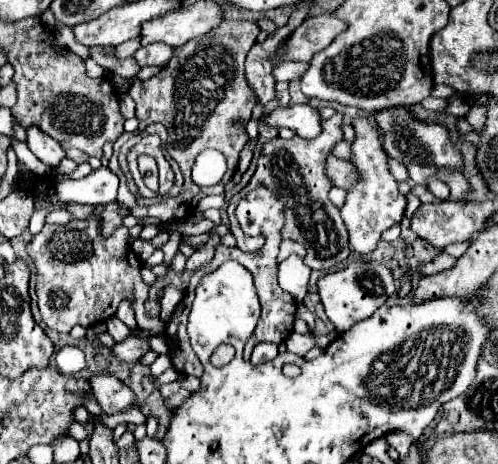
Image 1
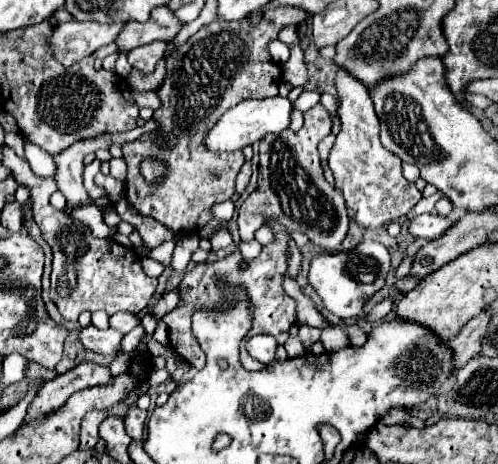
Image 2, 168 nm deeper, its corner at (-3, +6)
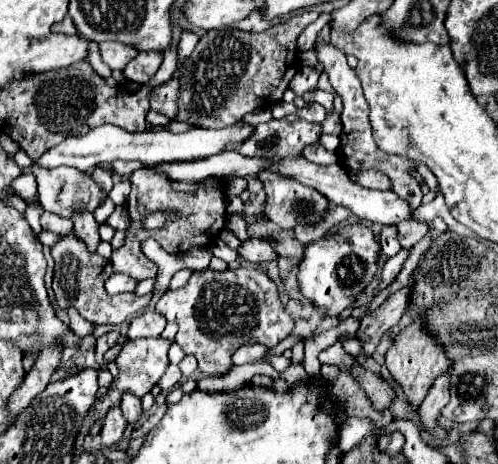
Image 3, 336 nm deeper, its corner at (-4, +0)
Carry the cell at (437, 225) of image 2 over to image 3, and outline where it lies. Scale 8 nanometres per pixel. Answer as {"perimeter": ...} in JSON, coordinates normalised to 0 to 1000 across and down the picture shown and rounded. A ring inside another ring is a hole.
{"perimeter":[[[837,474],[805,478],[797,491],[801,491],[805,534],[813,534],[813,539],[821,539],[829,526],[837,526],[853,509],[853,500],[857,500],[857,483],[837,478]]]}

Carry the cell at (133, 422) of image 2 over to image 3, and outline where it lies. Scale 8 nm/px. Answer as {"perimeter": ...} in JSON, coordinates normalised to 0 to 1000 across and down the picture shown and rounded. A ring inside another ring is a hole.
{"perimeter":[[[247,845],[243,853],[243,884],[255,909],[271,909],[283,897],[283,862],[275,853],[267,853],[263,845]]]}

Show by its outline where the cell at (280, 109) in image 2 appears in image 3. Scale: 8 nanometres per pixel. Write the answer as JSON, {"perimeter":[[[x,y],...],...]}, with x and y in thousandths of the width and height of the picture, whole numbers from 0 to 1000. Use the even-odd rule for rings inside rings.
{"perimeter":[[[484,259],[472,263],[460,276],[444,280],[380,280],[367,289],[307,280],[307,284],[251,284],[247,276],[235,276],[227,267],[199,272],[183,280],[179,289],[163,297],[139,293],[139,302],[127,302],[114,310],[114,319],[98,319],[82,345],[70,345],[70,353],[82,353],[82,362],[114,362],[114,358],[151,358],[163,371],[175,371],[179,362],[203,353],[203,349],[227,349],[227,345],[279,345],[287,353],[327,353],[327,349],[376,349],[376,345],[404,345],[416,336],[428,336],[452,319],[476,315],[488,302],[496,302],[508,284],[508,272],[488,267]]]}

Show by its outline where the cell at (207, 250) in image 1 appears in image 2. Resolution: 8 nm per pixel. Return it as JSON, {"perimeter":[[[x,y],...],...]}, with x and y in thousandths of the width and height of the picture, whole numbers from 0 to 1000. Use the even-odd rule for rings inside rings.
{"perimeter":[[[446,496],[446,500],[438,500],[438,504],[430,504],[430,509],[422,513],[422,526],[426,526],[426,543],[434,543],[434,539],[442,539],[442,534],[462,530],[462,526],[466,526],[466,513],[462,513],[462,504],[458,504],[454,496]]]}

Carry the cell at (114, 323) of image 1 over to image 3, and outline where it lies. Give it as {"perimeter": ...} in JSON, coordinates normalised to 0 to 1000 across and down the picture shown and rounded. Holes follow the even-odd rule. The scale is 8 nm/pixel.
{"perimeter":[[[295,668],[279,677],[255,707],[259,728],[319,728],[331,707],[331,685],[311,668]]]}

